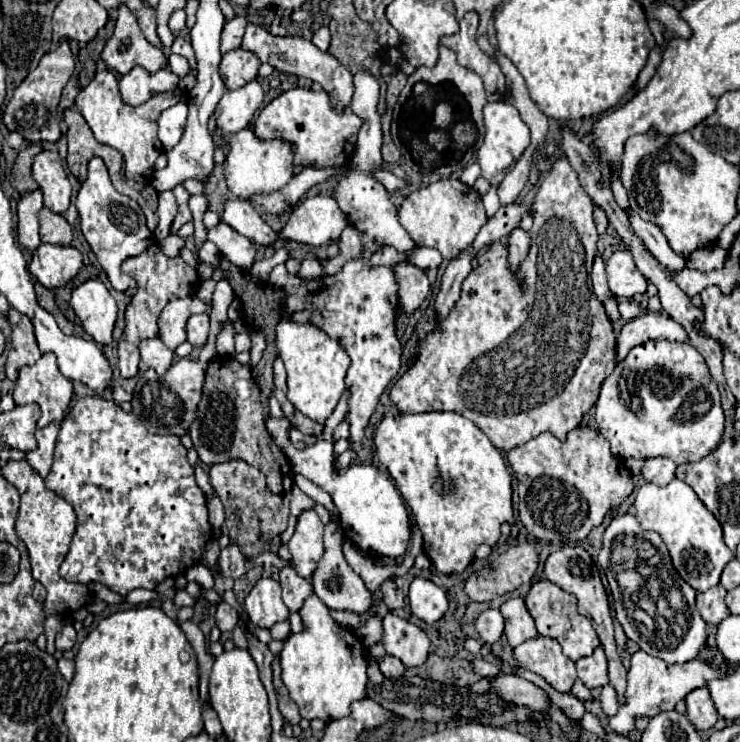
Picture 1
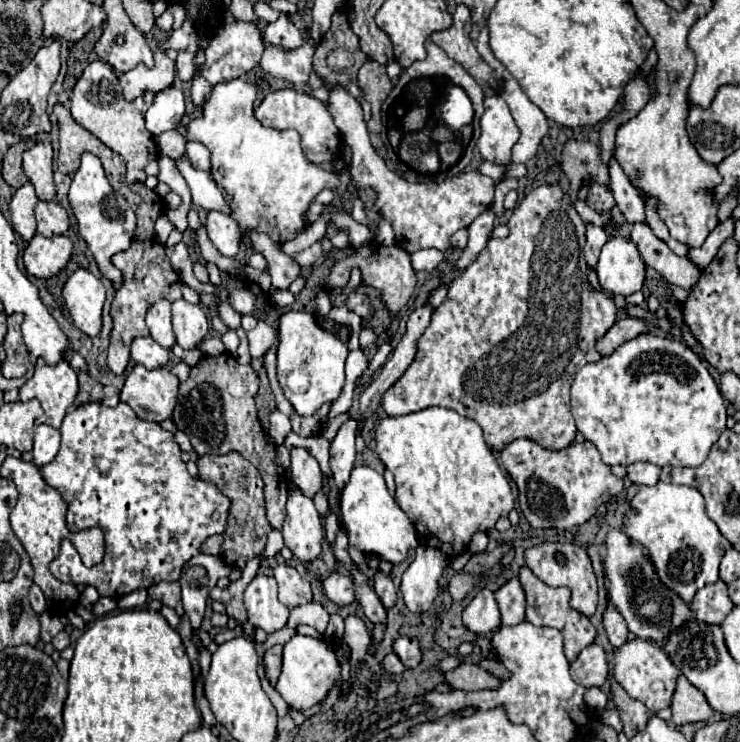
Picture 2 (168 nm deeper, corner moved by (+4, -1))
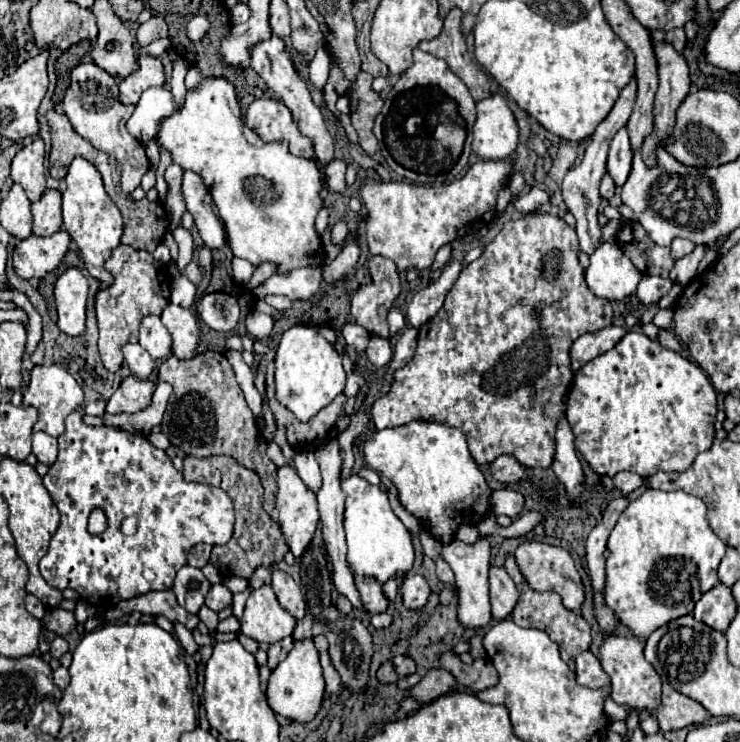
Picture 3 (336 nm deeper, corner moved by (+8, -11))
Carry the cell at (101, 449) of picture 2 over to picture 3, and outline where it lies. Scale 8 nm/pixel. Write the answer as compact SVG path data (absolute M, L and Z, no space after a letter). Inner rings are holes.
M78 411L70 413L66 417L66 431L58 437L58 443L60 443L60 453L58 453L58 459L54 465L50 465L48 473L44 475L44 485L46 489L50 491L62 519L60 519L60 527L58 531L54 533L54 537L50 539L50 547L48 547L48 553L40 559L40 573L42 577L46 579L48 585L56 587L56 589L74 589L82 599L86 599L88 603L92 605L116 605L124 599L132 599L132 597L138 597L138 595L144 595L148 591L156 591L156 589L170 589L172 583L174 583L174 577L176 577L176 571L180 567L186 565L186 555L188 551L196 545L196 543L208 543L208 545L224 545L230 541L232 537L232 527L234 527L234 507L232 507L232 499L228 497L226 491L218 489L218 487L210 487L210 485L202 485L202 483L186 483L182 473L174 469L172 465L172 459L158 447L154 447L146 437L138 435L138 433L128 433L128 431L120 431L120 429L114 429L114 427L90 427L82 421L82 415ZM92 509L102 509L108 517L108 527L104 533L100 535L90 535L88 533L88 515L92 513ZM128 515L134 515L138 519L138 531L132 535L132 537L126 537L122 535L120 531L120 523L124 517Z

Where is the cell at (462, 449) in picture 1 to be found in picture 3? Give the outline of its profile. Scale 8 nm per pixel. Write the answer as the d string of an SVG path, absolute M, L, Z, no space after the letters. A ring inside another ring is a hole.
M434 421L382 429L364 441L364 459L396 485L402 507L414 517L426 519L430 533L440 543L450 543L462 523L478 523L490 509L492 489L474 463L460 429Z

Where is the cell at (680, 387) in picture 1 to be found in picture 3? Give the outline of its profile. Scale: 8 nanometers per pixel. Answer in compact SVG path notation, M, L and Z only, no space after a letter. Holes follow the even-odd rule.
M628 331L616 347L588 361L574 375L566 415L576 437L576 449L594 473L614 477L618 471L634 471L648 479L658 471L686 471L698 453L710 449L714 441L716 391L696 363L648 339L644 333Z

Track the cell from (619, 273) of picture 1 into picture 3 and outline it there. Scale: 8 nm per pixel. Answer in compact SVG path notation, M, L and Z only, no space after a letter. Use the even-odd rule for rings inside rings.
M602 243L592 255L586 267L588 289L608 301L632 297L642 273L634 263L616 247L616 243Z

